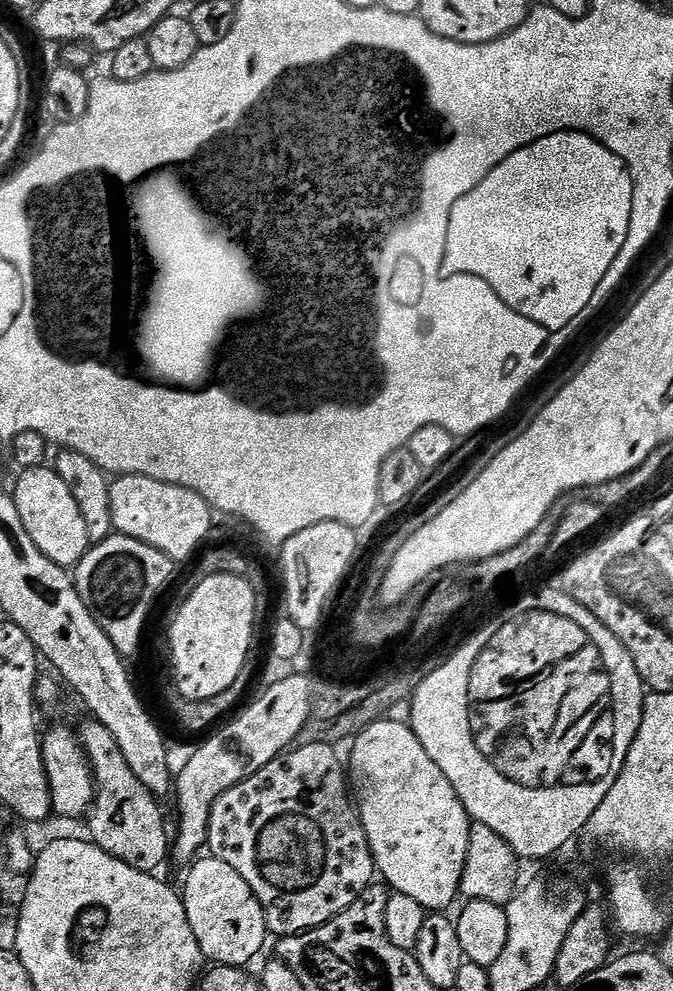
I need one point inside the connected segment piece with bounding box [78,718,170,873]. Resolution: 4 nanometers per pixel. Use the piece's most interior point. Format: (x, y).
(126, 822)

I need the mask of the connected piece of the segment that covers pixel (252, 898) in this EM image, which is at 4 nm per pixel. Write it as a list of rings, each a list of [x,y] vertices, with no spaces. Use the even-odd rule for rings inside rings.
[[[200,858],[191,865],[188,881],[182,887],[182,899],[186,918],[190,922],[190,930],[194,930],[194,938],[198,938],[198,946],[202,950],[205,961],[226,968],[244,968],[264,948],[264,943],[270,940],[268,923],[264,917],[264,908],[258,898],[246,886],[246,878],[234,870],[234,866],[226,866],[226,862],[215,858]]]

